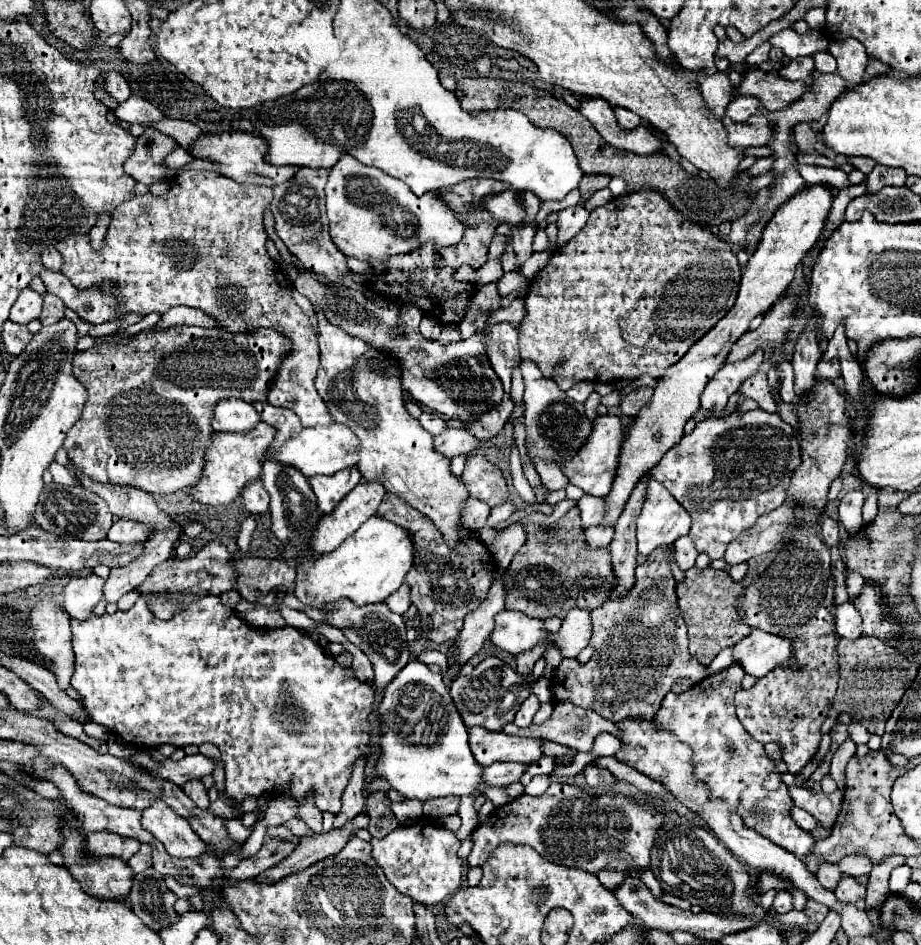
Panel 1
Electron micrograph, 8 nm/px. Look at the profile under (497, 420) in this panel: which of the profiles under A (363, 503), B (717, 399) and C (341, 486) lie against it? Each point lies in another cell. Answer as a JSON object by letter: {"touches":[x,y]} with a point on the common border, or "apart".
{"A":"apart","B":"apart","C":"apart"}

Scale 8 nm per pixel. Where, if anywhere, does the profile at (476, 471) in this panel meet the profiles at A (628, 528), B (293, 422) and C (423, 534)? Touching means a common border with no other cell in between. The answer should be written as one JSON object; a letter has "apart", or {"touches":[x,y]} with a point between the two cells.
{"A":"apart","B":"apart","C":"apart"}

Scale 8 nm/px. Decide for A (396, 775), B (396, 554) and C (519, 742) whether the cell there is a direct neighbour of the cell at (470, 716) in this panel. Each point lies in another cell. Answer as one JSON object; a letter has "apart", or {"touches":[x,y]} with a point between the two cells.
{"A":{"touches":[457,709]},"B":"apart","C":{"touches":[485,728]}}

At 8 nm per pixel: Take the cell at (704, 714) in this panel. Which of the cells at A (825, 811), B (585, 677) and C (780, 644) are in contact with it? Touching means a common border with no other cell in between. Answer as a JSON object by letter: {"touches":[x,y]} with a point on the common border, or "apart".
{"A":{"touches":[790,796]},"B":{"touches":[660,703]},"C":{"touches":[740,665]}}

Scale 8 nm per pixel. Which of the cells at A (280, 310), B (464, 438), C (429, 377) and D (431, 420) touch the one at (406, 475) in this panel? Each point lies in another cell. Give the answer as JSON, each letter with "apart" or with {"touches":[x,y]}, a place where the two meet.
{"A":{"touches":[315,375]},"B":{"touches":[439,451]},"C":{"touches":[398,367]},"D":{"touches":[424,428]}}

